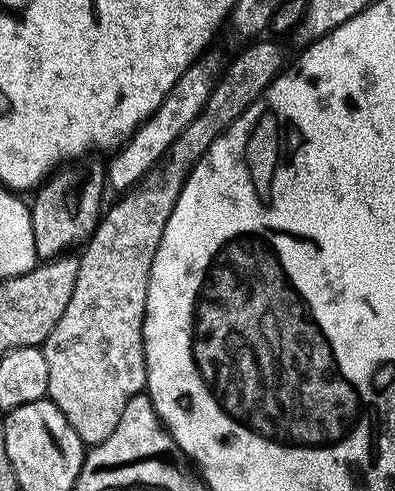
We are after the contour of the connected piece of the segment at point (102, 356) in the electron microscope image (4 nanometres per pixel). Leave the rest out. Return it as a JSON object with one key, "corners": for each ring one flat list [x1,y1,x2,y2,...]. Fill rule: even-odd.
{"corners":[[257,39,249,45,229,66,225,69,225,74,220,74,219,80,214,84,210,91,210,97,206,101,201,113,188,127,175,139,163,160,156,166,154,172,144,178,143,183,138,184,128,190,113,206,104,210,103,216,97,223,97,229,85,242,79,253,79,275,75,275,75,291,71,291,71,300,67,302,67,311,63,311,63,315,59,319,59,323,55,323,55,331,51,331,51,335,47,335,43,346,45,358,47,359,47,387,49,388,47,397,55,403,55,407,59,407,59,411,63,411,63,415,67,419,67,423,71,423,71,427,75,427,75,435,79,435,79,439,84,441,86,446,92,447,103,443,103,439,107,439,107,435,111,435,111,431,115,431,123,411,127,408,127,403,131,403,131,399,136,393,145,389,145,340,143,339,143,327,145,326,145,308,147,307,147,291,149,290,149,276,151,275,151,267,155,259,155,251,161,242,161,236,165,230,167,219,171,215,171,211,175,207,175,203,181,194,181,188,185,186,186,179,189,178,189,172,193,170,197,160,209,150,211,143,220,133,224,133,227,127,231,127,231,123,235,123,235,119,239,119,239,115,243,115,243,111,247,111,247,107,251,107,251,103,255,103,255,99,259,99,261,89,258,87,270,85,278,75,286,68,285,49,280,45,280,40,269,39,273,41,261,41,265,39]]}

